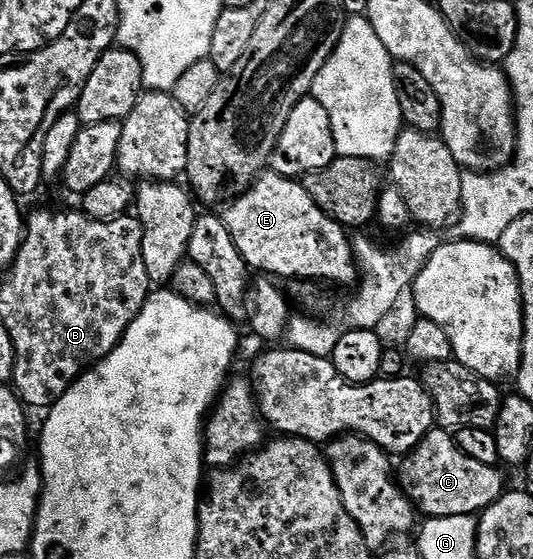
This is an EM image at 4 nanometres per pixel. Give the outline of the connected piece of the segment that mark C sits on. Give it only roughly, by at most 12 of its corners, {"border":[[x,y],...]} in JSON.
{"border":[[434,428],[395,477],[425,518],[476,515],[507,490]]}

